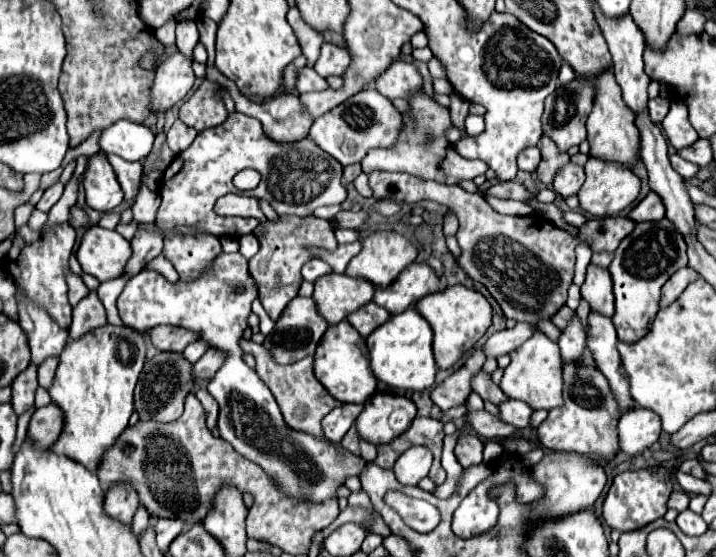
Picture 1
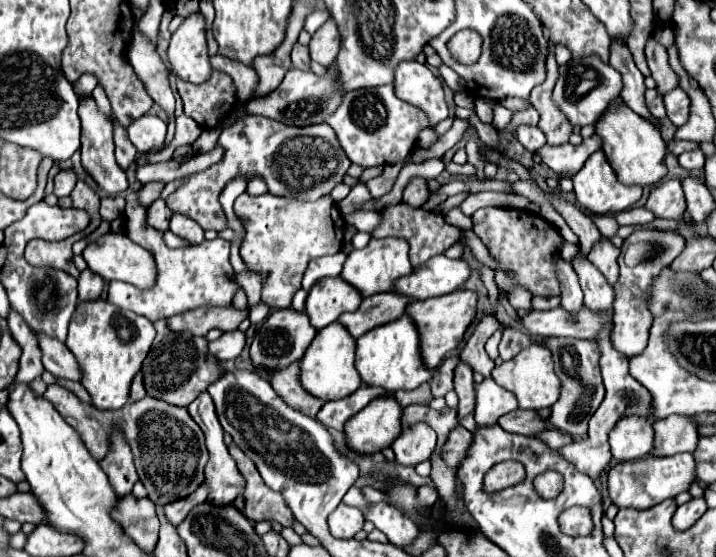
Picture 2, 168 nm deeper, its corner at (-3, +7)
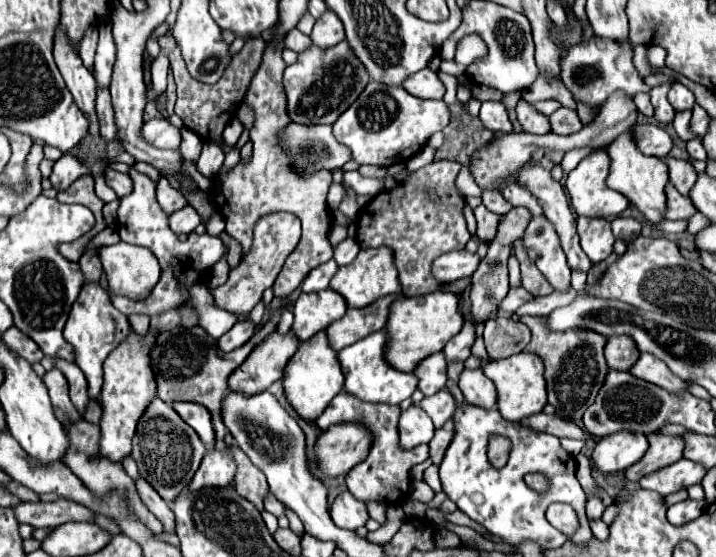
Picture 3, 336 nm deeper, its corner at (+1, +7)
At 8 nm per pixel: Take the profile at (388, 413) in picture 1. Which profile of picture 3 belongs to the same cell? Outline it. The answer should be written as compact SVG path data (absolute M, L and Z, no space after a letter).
M348 421L326 429L316 441L320 469L328 475L346 475L354 465L362 463L372 447L374 435L364 423Z

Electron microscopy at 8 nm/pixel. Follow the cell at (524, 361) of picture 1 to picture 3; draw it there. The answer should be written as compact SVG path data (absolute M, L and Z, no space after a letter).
M516 353L512 357L500 361L488 361L484 365L484 375L494 381L498 389L498 411L508 421L520 421L530 417L532 413L540 413L546 399L546 379L544 379L544 363L536 353Z

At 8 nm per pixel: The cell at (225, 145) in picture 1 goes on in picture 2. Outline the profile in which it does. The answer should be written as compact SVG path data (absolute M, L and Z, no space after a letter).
M248 115L232 123L230 127L224 127L218 143L226 151L224 159L198 175L184 177L184 185L166 199L168 207L174 213L184 213L194 221L200 221L204 229L214 231L222 231L228 227L226 217L222 217L222 207L218 205L218 195L224 185L238 173L244 173L248 177L262 175L268 189L276 195L314 201L330 193L352 165L352 161L348 161L344 149L340 147L334 129L328 123L290 127L262 115Z

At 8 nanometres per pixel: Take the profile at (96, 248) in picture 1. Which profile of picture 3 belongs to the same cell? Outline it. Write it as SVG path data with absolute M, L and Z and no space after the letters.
M120 241L116 245L100 247L98 257L110 289L128 299L148 297L160 277L160 265L146 247Z

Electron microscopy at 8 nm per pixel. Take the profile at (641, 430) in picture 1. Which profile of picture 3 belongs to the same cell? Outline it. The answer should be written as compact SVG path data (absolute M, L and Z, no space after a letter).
M618 431L598 441L592 461L602 473L620 473L642 459L648 449L646 435L634 431Z

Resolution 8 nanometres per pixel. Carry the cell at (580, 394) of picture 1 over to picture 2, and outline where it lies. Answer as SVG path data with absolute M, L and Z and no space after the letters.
M542 339L542 345L552 351L554 371L560 377L560 397L552 405L552 415L548 423L572 437L586 435L588 419L598 409L604 399L604 385L600 377L600 349L596 349L596 341L582 341L582 339Z

